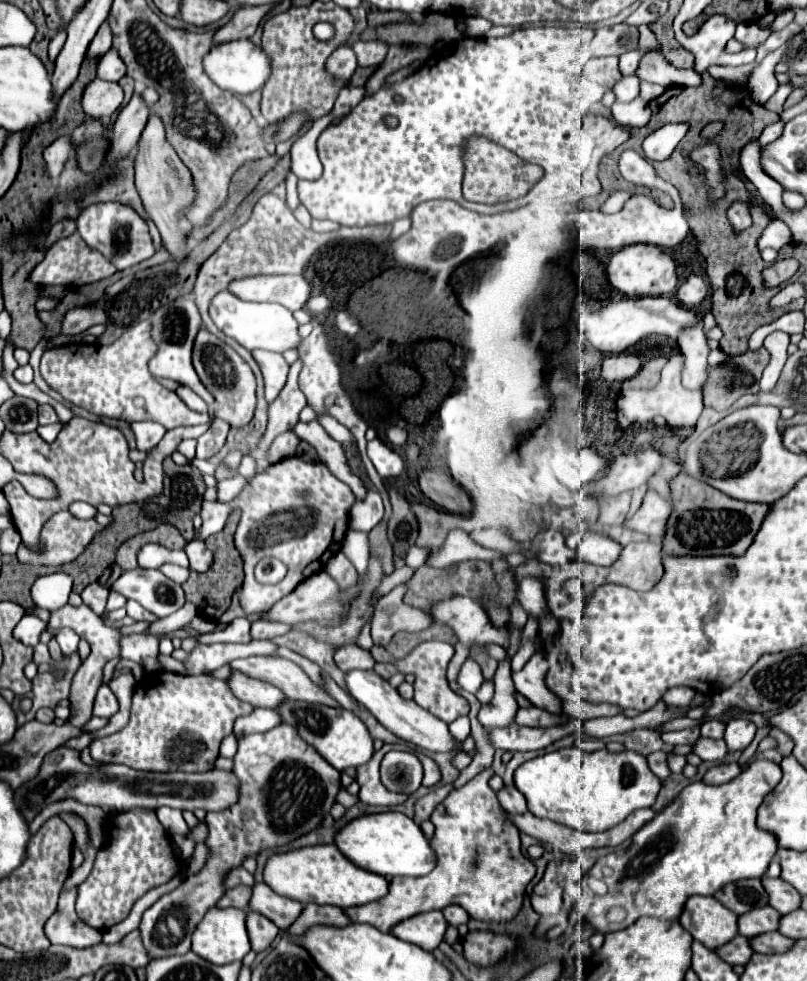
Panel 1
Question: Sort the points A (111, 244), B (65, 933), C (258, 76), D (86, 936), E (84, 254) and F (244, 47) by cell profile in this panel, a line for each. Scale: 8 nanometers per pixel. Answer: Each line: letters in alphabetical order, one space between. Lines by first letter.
A
B D
C F
E

